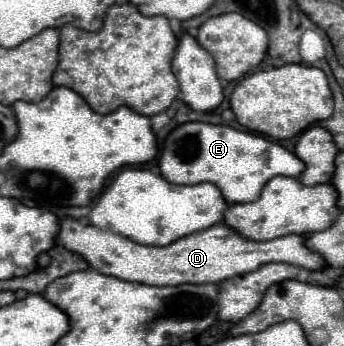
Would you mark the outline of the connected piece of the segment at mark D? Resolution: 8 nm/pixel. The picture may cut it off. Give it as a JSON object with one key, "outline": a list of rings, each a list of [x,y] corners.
{"outline":[[[64,218],[62,230],[58,234],[58,244],[66,250],[82,254],[86,262],[108,276],[116,276],[128,282],[142,282],[150,286],[180,286],[180,284],[206,284],[214,282],[220,284],[228,278],[258,270],[262,264],[270,262],[286,262],[292,266],[300,266],[306,270],[324,270],[328,264],[318,254],[306,246],[306,238],[300,234],[288,234],[266,242],[256,242],[240,236],[234,228],[226,226],[224,222],[214,224],[202,232],[188,234],[170,246],[142,246],[124,238],[120,234],[98,230],[94,226],[86,226],[78,220]]]}

